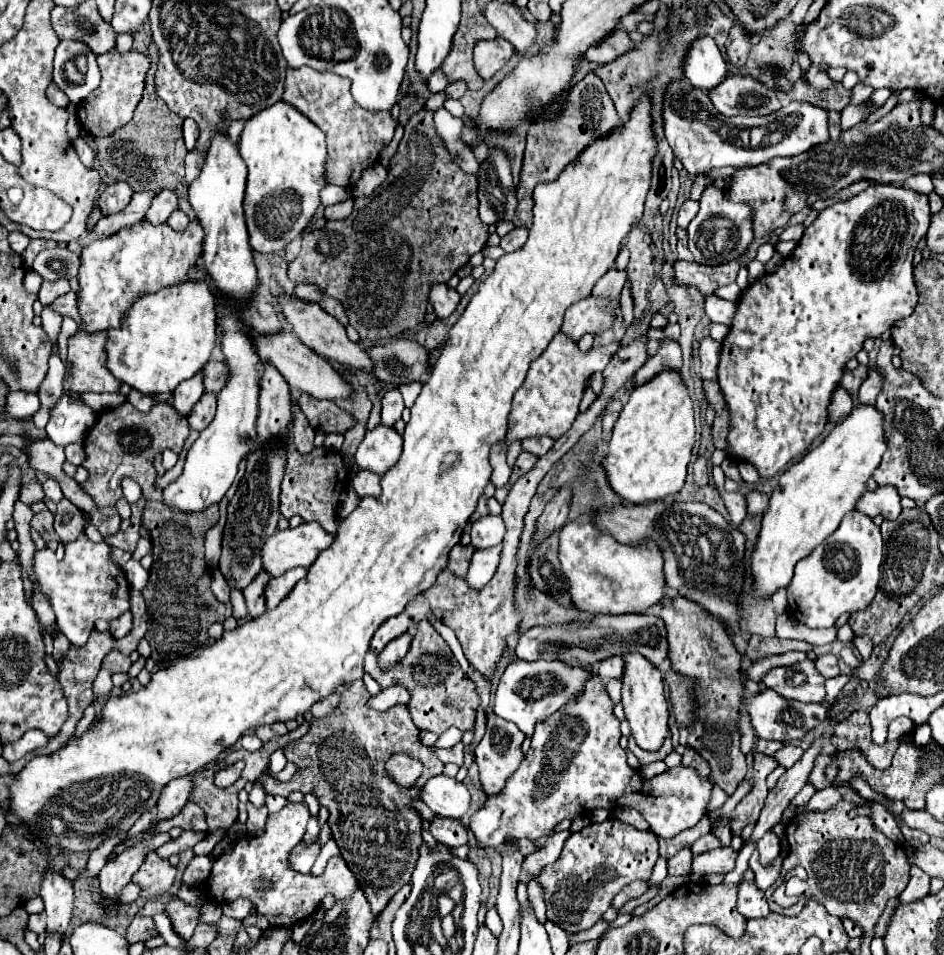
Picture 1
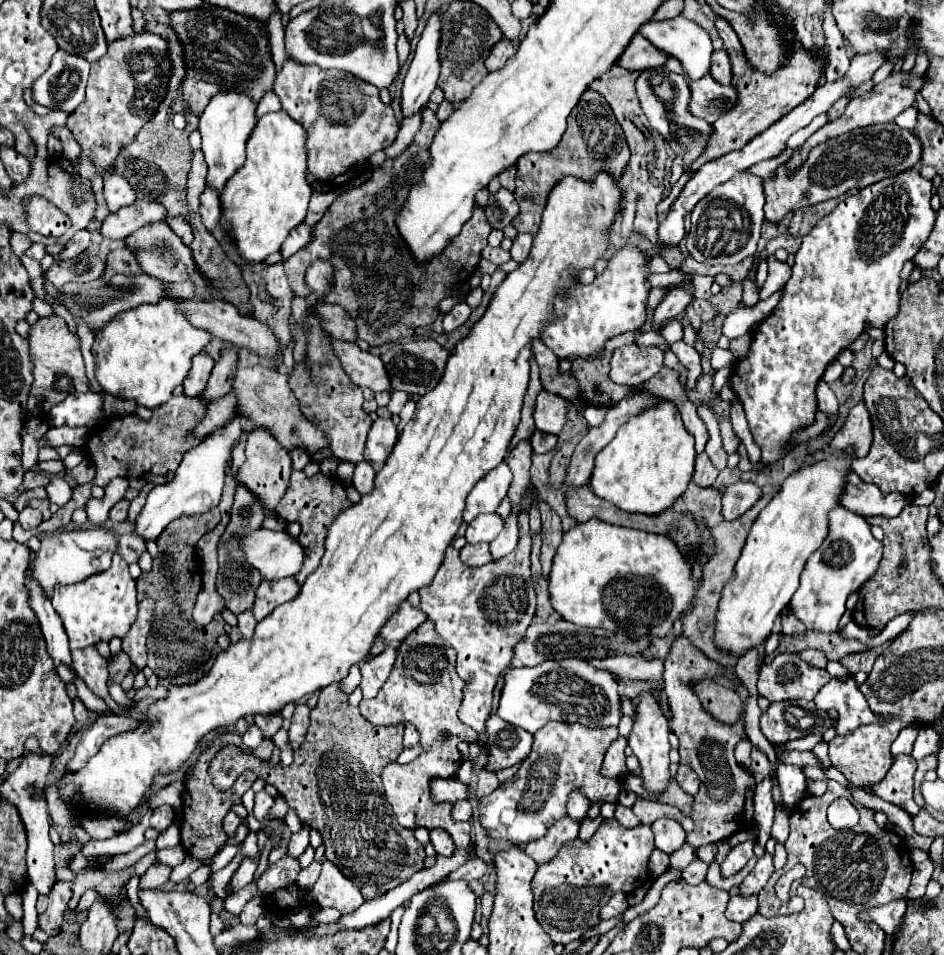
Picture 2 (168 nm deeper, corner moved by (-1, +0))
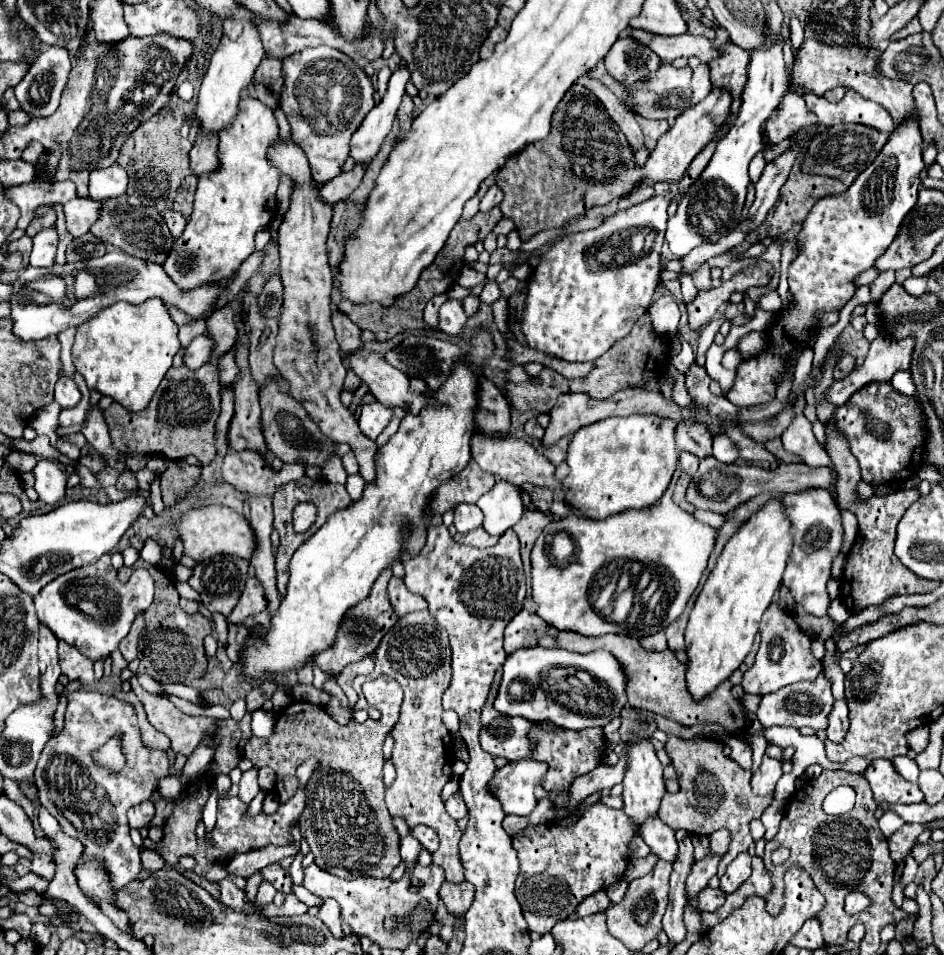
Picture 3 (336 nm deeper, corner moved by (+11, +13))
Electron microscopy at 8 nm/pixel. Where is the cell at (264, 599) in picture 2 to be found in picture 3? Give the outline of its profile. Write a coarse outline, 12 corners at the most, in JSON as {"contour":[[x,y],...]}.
{"contour":[[250,576],[228,616],[236,624],[268,628],[262,584]]}

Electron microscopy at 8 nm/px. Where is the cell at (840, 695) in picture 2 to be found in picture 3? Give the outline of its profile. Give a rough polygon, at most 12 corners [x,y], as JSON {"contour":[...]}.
{"contour":[[834,702],[828,714],[828,740],[840,742],[848,732],[848,702]]}

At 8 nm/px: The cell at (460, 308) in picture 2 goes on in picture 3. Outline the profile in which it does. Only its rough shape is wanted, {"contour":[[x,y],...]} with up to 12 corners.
{"contour":[[460,300],[440,306],[438,324],[446,334],[460,334],[466,322]]}

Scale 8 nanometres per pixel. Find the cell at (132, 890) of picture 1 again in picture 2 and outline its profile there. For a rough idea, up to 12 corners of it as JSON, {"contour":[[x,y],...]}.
{"contour":[[152,863],[140,877],[144,889],[156,889],[170,877],[170,867]]}

